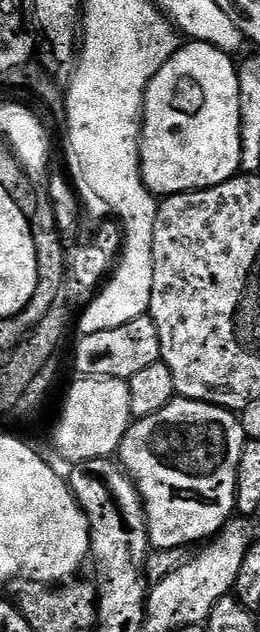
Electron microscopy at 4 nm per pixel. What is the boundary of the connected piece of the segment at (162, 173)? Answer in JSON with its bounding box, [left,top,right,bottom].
[139,41,241,196]

